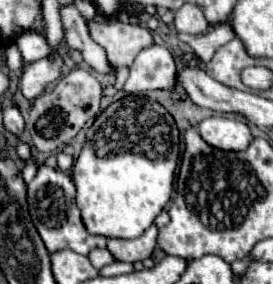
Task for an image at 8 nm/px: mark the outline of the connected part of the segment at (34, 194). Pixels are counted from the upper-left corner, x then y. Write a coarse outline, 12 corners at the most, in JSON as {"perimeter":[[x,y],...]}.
{"perimeter":[[46,163],[28,183],[28,211],[50,253],[88,255],[72,177]]}

